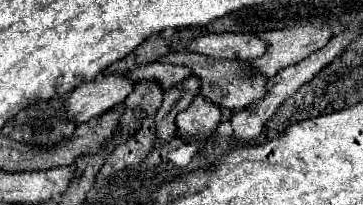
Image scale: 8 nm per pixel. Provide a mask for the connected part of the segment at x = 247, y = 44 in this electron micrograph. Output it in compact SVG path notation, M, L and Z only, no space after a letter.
M207 34L189 44L189 52L199 52L211 58L241 58L251 60L265 54L267 42L255 34Z

